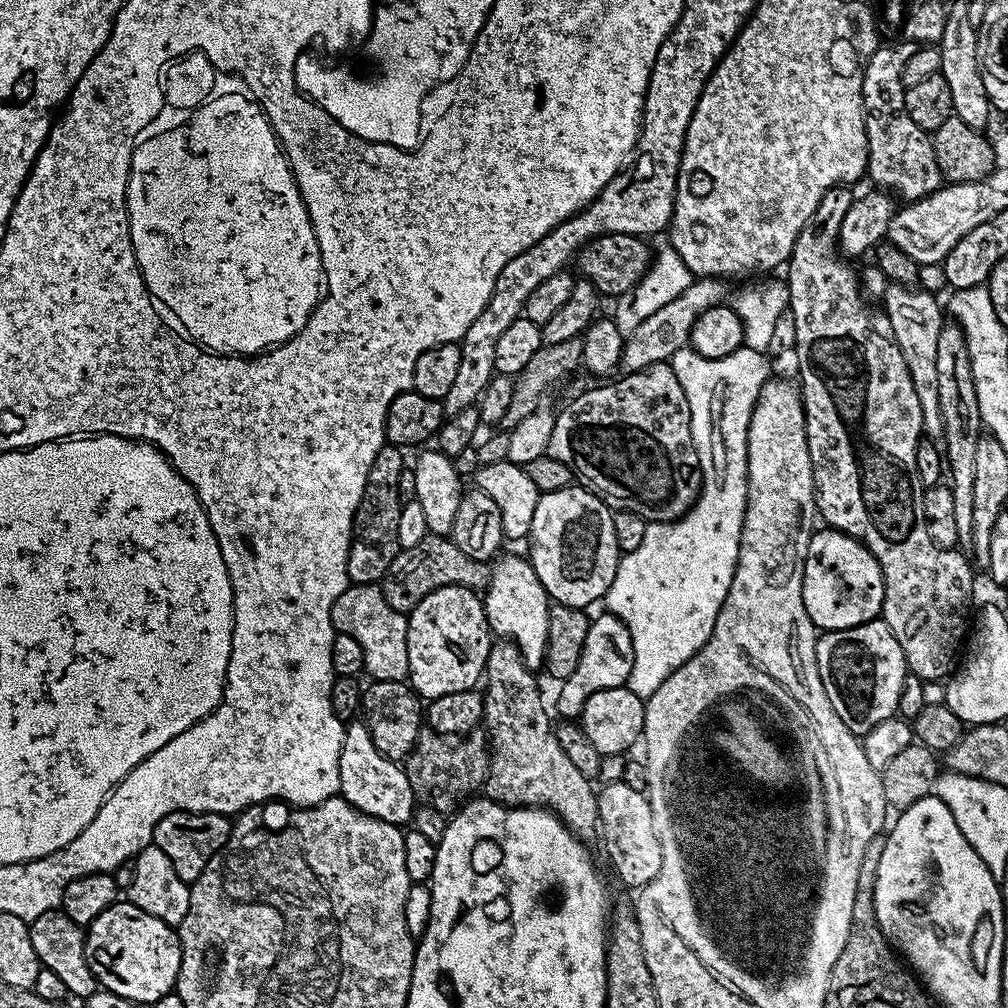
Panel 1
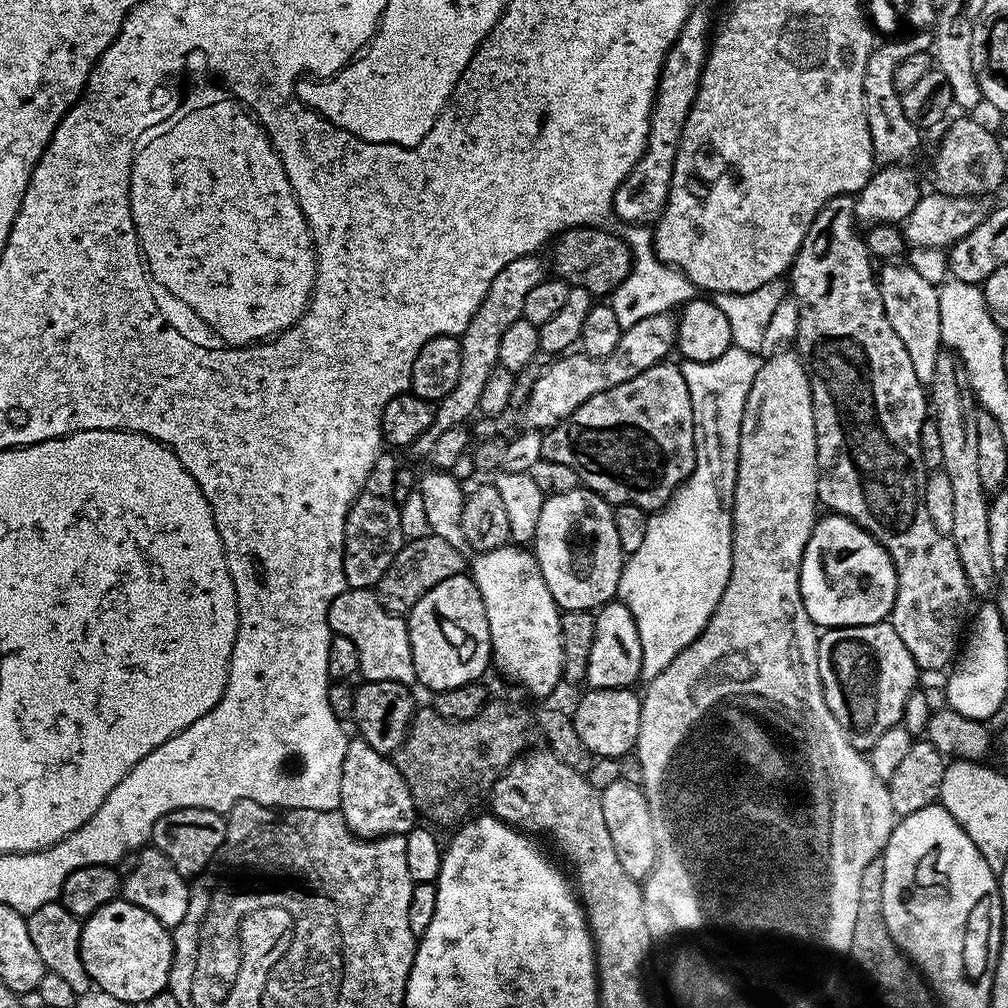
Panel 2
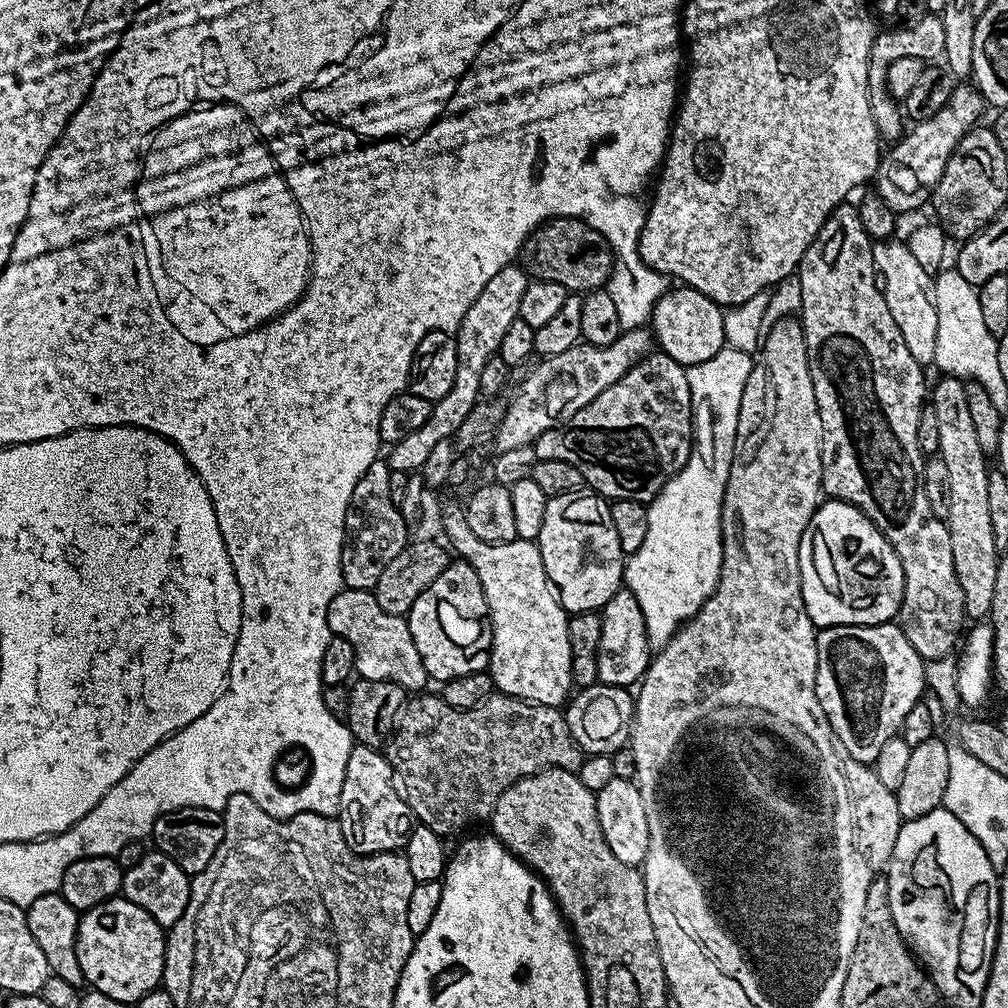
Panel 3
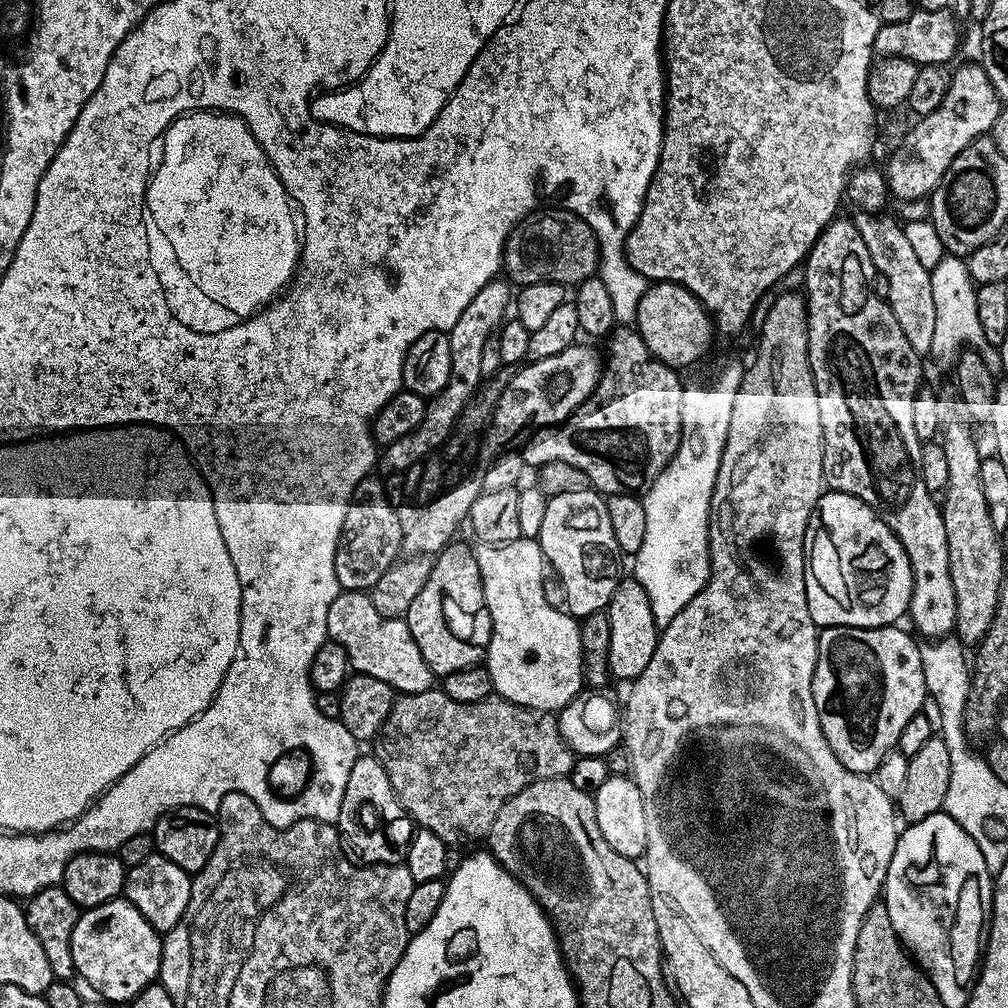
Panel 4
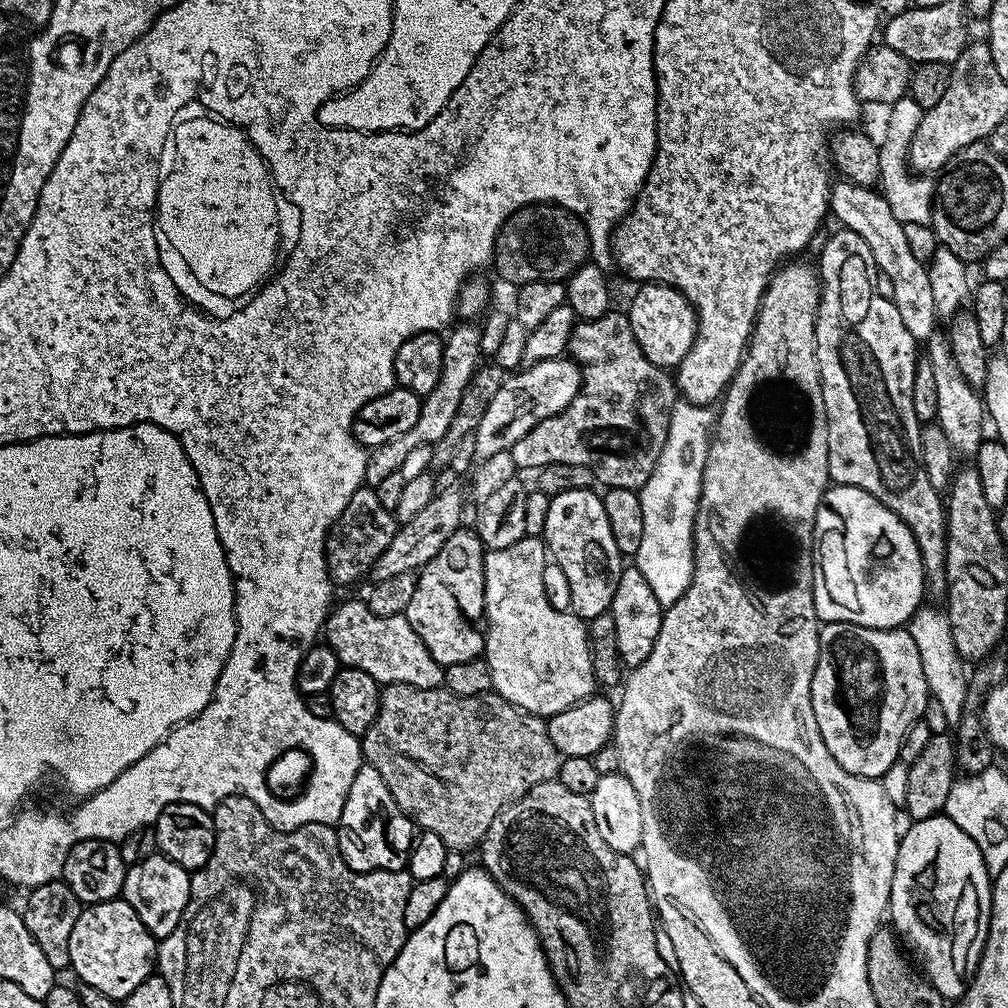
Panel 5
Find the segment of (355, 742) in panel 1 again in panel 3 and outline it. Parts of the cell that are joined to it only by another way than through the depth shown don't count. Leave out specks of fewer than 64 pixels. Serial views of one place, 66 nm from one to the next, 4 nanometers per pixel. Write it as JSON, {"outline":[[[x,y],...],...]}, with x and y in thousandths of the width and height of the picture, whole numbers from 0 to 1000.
{"outline":[[[360,740],[350,741],[347,756],[343,756],[335,813],[339,827],[355,849],[397,845],[405,834],[405,826],[411,820],[411,811],[405,805],[405,795],[390,774],[391,767],[380,745]]]}

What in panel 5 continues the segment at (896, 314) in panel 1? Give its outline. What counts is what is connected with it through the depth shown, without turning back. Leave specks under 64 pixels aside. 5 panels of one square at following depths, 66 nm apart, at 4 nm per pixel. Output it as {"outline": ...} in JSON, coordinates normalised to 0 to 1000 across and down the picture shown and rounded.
{"outline":[[[831,179],[831,182],[828,180],[822,188],[822,211],[832,219],[834,225],[851,232],[859,240],[872,271],[876,275],[878,273],[884,281],[883,296],[888,300],[888,306],[894,313],[899,327],[902,327],[911,339],[919,339],[931,323],[922,270],[920,263],[910,258],[903,249],[897,222],[889,218],[878,195],[868,188]]]}

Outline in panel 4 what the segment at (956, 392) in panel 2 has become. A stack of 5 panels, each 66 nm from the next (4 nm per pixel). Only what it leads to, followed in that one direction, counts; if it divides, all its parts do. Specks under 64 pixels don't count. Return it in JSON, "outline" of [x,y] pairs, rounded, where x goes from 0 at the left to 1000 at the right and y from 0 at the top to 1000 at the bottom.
{"outline":[[[952,417],[936,422],[935,439],[938,446],[938,459],[942,478],[935,498],[938,534],[942,542],[942,577],[946,577],[946,597],[950,597],[947,630],[957,641],[971,640],[976,634],[990,601],[990,581],[998,570],[993,529],[982,518],[982,506],[974,490],[974,447],[968,441],[964,429]]]}

